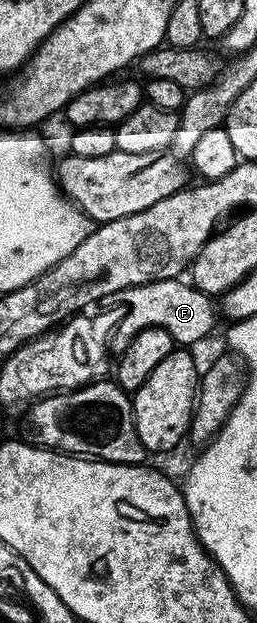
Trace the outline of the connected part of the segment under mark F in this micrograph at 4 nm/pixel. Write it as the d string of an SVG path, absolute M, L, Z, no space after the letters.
M173 278L129 287L120 291L117 298L127 305L127 311L119 318L119 327L113 330L113 346L119 352L129 348L137 332L145 332L145 328L150 326L165 328L165 332L169 332L169 336L173 336L176 344L183 348L194 347L194 342L209 337L215 330L216 299L201 292L187 280Z

